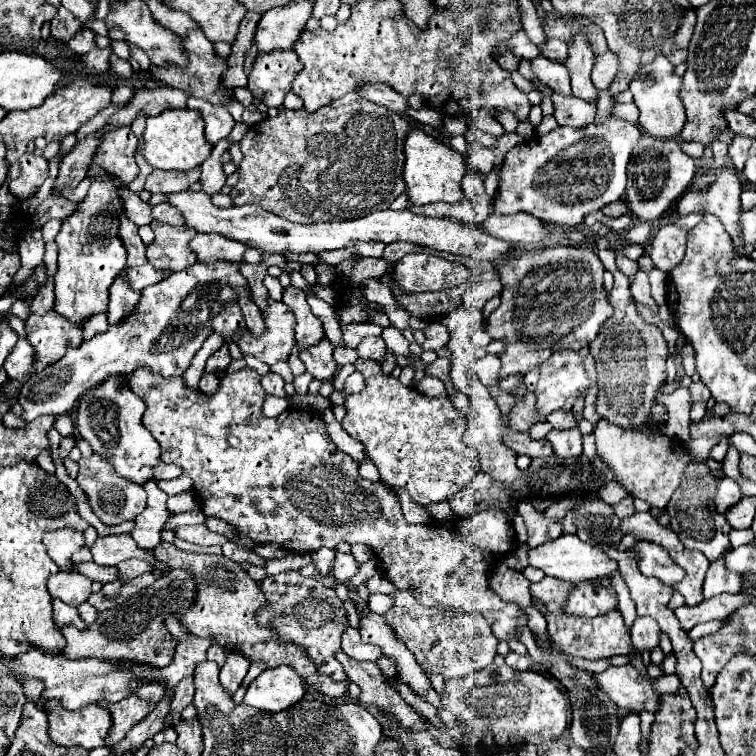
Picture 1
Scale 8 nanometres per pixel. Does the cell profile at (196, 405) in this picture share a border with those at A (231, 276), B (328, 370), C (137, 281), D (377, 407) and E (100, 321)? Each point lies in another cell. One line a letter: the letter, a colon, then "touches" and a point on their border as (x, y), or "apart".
A: touches (154, 373)
B: apart
C: apart
D: touches (387, 486)
E: apart

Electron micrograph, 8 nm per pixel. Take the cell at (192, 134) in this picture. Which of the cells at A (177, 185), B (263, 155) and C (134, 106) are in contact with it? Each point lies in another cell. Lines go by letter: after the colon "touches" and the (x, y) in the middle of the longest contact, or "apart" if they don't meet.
A: touches (177, 170)
B: apart
C: touches (164, 110)

